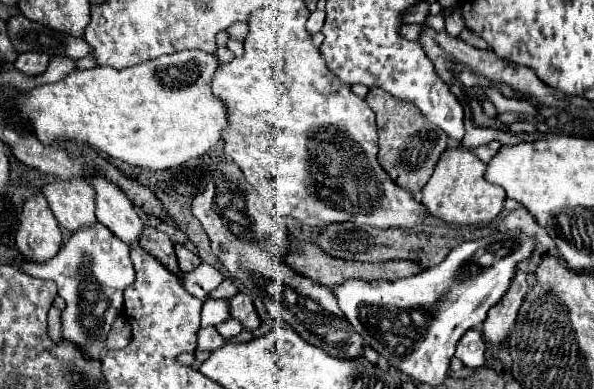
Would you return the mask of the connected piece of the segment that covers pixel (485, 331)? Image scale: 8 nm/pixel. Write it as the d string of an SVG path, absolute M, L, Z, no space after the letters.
M518 270L516 276L514 276L514 280L512 280L510 292L502 298L500 304L496 304L494 308L490 308L488 318L482 324L482 336L484 336L484 340L488 344L498 346L498 344L502 344L510 336L510 328L514 326L518 308L522 306L524 294L530 288L532 288L530 276L524 270Z

